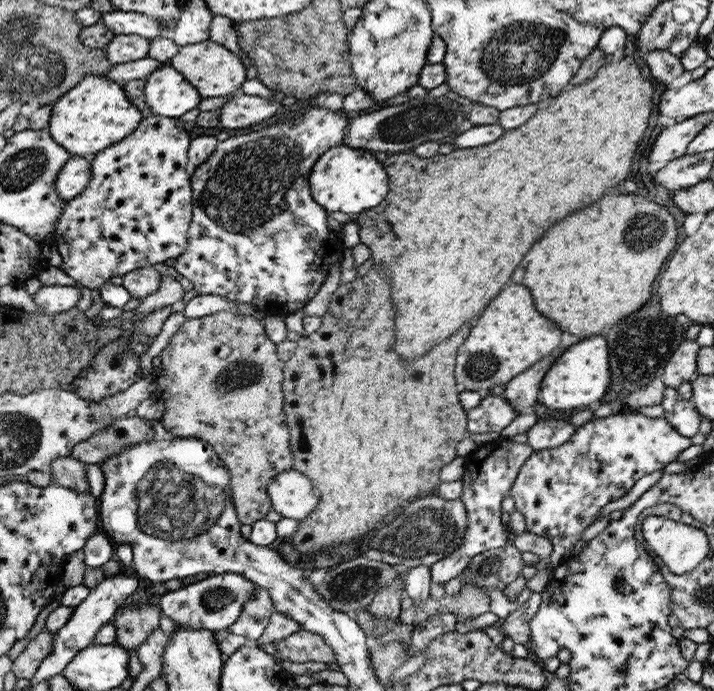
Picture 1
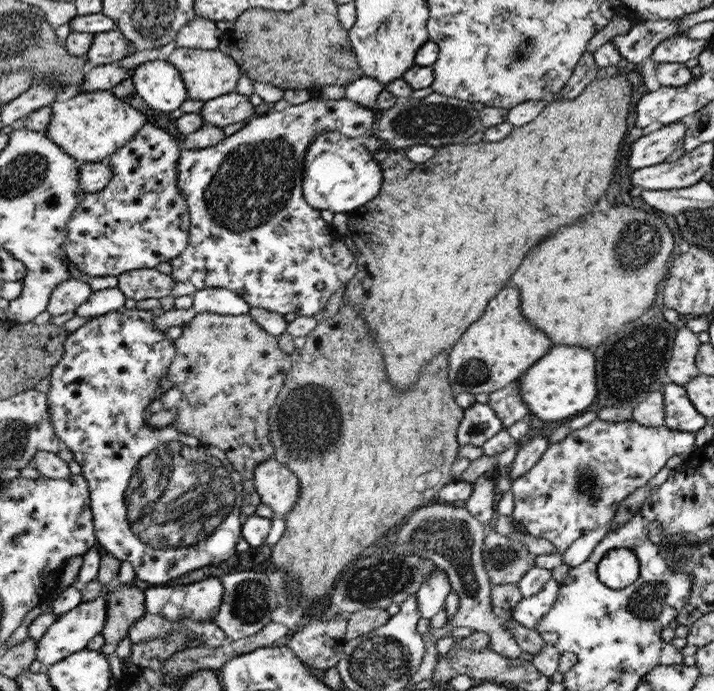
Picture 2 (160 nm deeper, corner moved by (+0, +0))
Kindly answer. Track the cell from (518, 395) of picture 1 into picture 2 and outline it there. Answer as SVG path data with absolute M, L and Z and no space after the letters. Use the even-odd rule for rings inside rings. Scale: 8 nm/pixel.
M517 380L489 393L487 405L496 413L505 429L529 415L528 407L521 399Z

